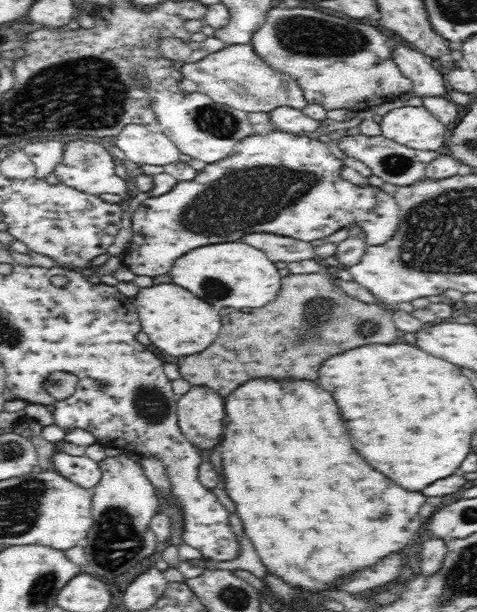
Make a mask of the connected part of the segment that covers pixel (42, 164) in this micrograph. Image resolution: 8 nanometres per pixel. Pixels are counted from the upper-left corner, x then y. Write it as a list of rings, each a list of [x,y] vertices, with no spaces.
[[[32,141],[23,148],[26,156],[36,165],[36,177],[46,178],[63,162],[65,145],[60,141]]]

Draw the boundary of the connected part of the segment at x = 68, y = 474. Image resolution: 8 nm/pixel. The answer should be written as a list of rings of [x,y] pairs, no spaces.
[[[58,452],[52,456],[51,462],[54,464],[54,472],[85,489],[91,490],[100,478],[98,463],[86,455],[71,456],[64,452]]]

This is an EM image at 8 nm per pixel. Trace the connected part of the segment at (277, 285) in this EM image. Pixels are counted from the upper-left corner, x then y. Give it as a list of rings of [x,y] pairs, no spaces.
[[[242,242],[198,247],[181,256],[169,272],[172,284],[188,291],[210,308],[264,308],[282,290],[282,274],[266,254]]]

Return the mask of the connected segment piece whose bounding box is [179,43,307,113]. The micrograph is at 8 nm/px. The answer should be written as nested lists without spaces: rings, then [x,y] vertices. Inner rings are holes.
[[[250,43],[226,45],[226,48],[212,52],[198,62],[185,63],[179,71],[183,78],[197,84],[197,91],[206,94],[212,102],[236,107],[247,113],[270,112],[283,106],[301,111],[307,105],[298,83],[259,59]]]

